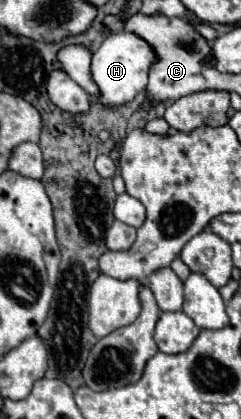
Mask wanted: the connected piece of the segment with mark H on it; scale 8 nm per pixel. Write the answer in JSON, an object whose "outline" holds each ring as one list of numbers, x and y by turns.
{"outline":[[116,32,108,36,92,56,92,78,102,90,102,98,98,98,98,102,104,106,122,106,130,102,148,86,150,64,154,64,154,60,158,60,154,48,134,32]]}

